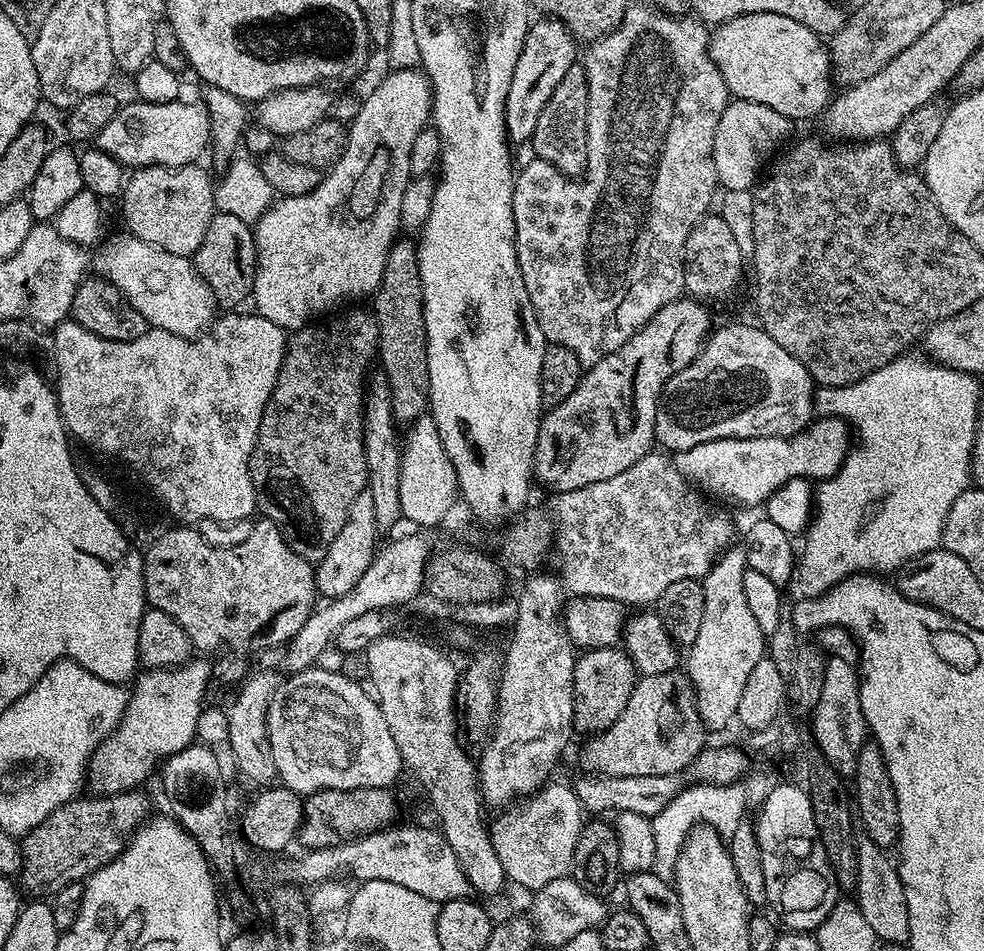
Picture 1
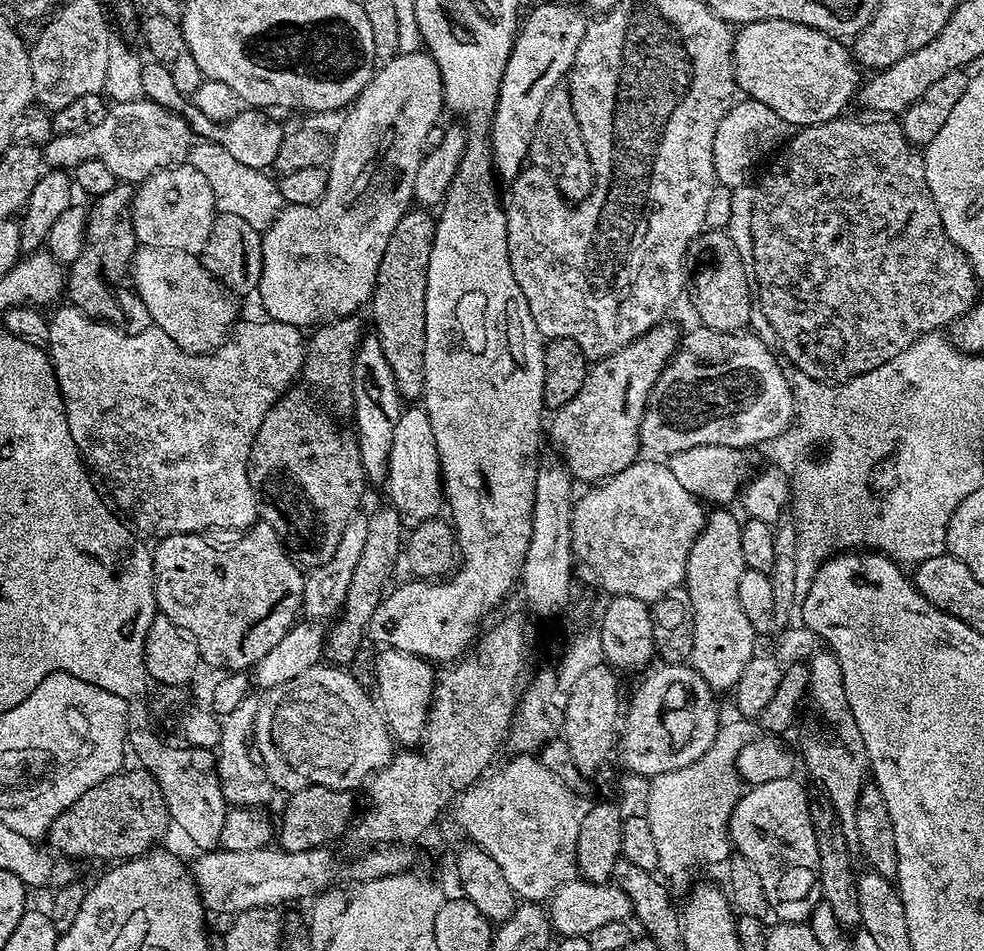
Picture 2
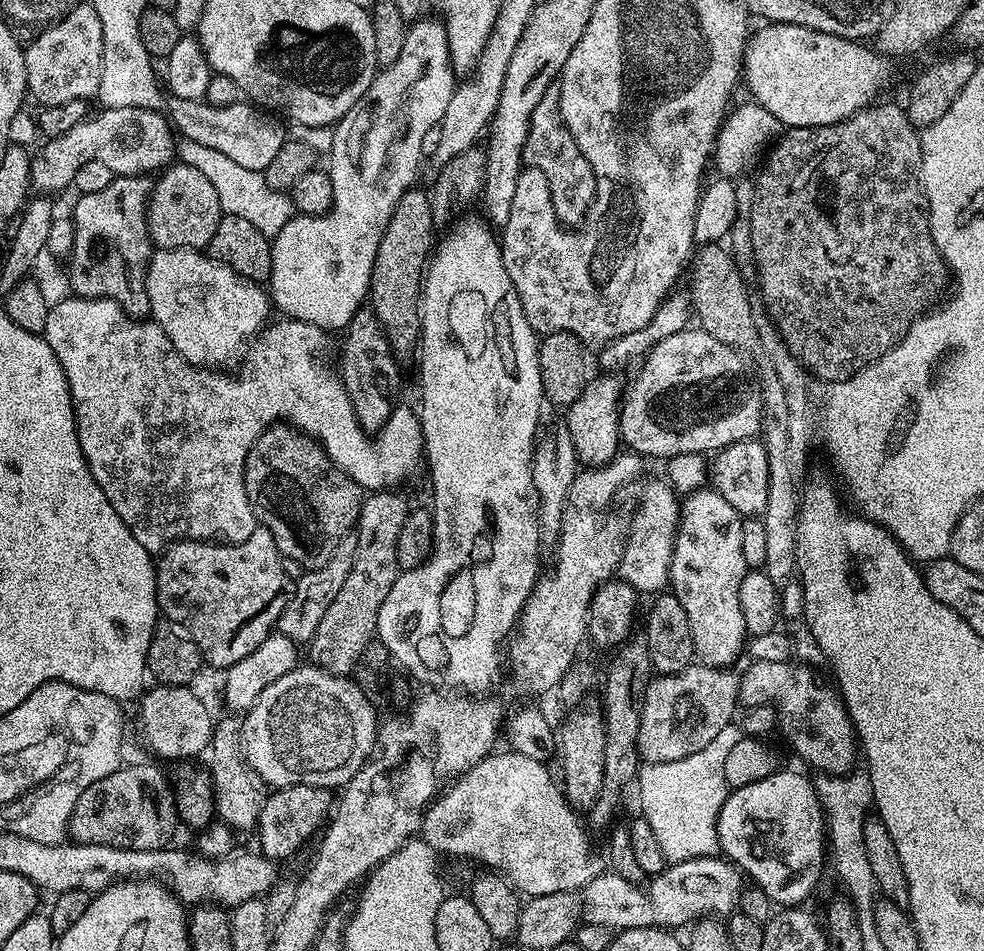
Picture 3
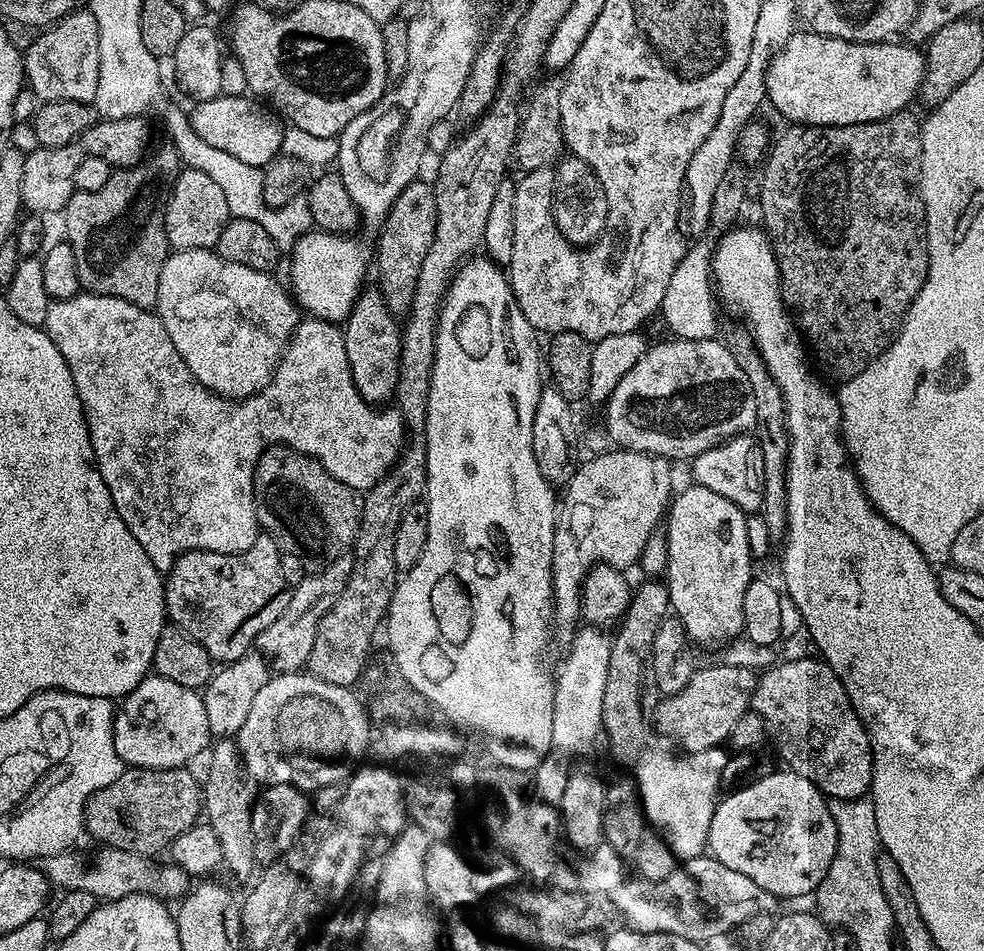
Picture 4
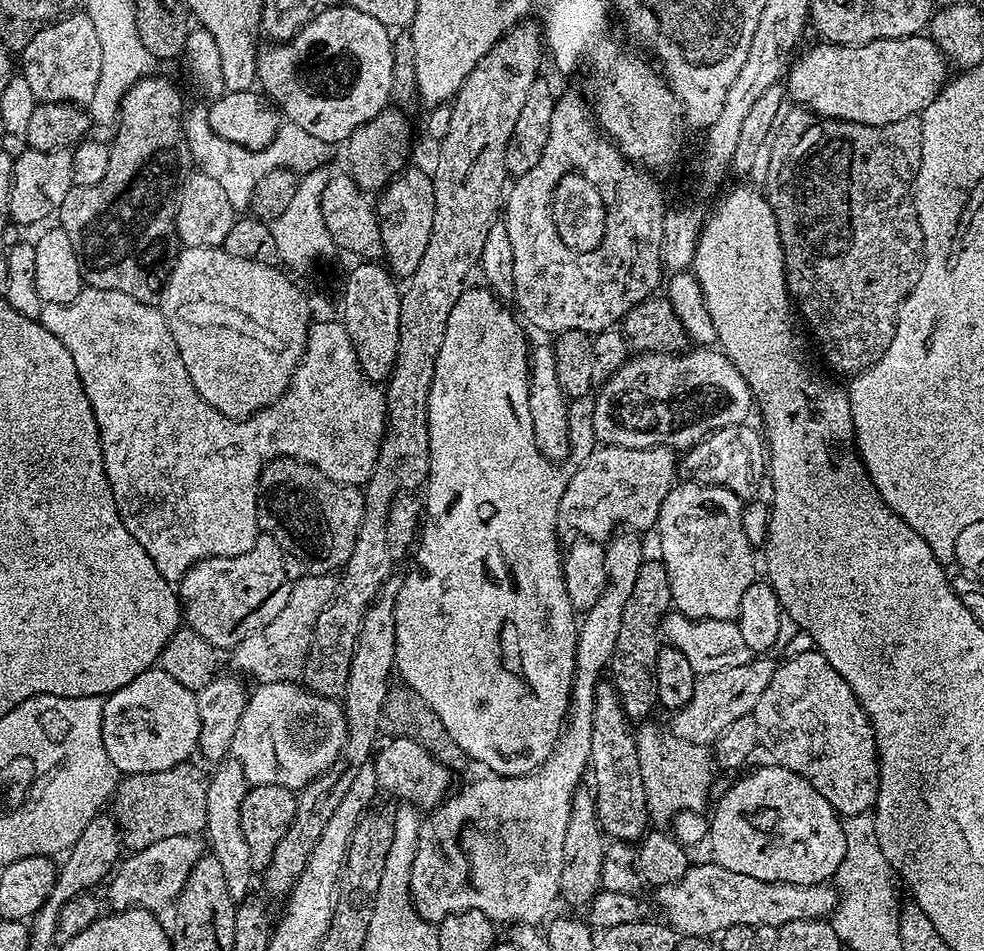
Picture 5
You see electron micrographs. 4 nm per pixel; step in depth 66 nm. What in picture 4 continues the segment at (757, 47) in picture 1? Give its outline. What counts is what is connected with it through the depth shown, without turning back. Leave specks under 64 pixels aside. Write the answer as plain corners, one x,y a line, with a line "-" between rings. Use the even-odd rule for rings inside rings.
797,30
784,44
783,48
772,57
768,70
764,73
767,103
773,104
782,115
796,126
818,124
827,126
850,126
865,124
903,112
911,100
917,99
924,81
926,56
919,47
911,43
881,42
878,44
859,44
842,38
830,38
817,32

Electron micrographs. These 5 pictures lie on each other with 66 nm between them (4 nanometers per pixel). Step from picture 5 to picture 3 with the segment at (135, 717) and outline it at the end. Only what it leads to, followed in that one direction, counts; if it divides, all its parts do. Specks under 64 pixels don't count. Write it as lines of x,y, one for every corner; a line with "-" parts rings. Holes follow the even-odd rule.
152,686
139,697
140,724
148,739
148,748
171,762
196,758
211,745
214,716
210,708
194,698
186,686

